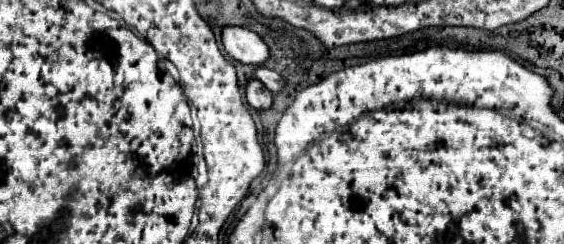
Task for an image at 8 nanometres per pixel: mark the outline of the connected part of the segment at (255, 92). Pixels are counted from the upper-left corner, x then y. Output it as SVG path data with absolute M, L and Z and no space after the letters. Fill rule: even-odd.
M249 79L247 81L247 89L245 89L245 99L253 109L269 109L273 103L273 95L269 93L269 89L265 89L265 85L261 85L261 81L257 79Z

